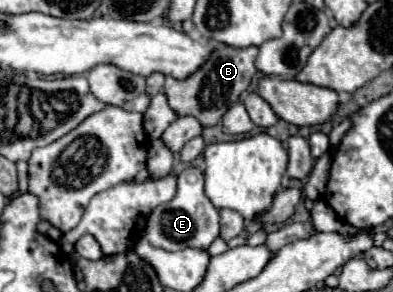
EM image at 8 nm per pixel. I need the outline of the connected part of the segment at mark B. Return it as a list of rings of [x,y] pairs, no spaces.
[[[219,45],[211,59],[205,63],[205,67],[201,67],[201,71],[197,71],[195,75],[191,75],[185,81],[177,81],[173,77],[165,77],[165,85],[163,91],[167,95],[169,107],[177,113],[177,115],[191,115],[197,117],[199,123],[203,127],[213,127],[217,125],[223,115],[229,111],[229,107],[233,107],[241,93],[249,87],[251,77],[255,75],[255,57],[257,57],[257,47],[247,47],[247,49],[233,49],[233,47],[225,47]]]

